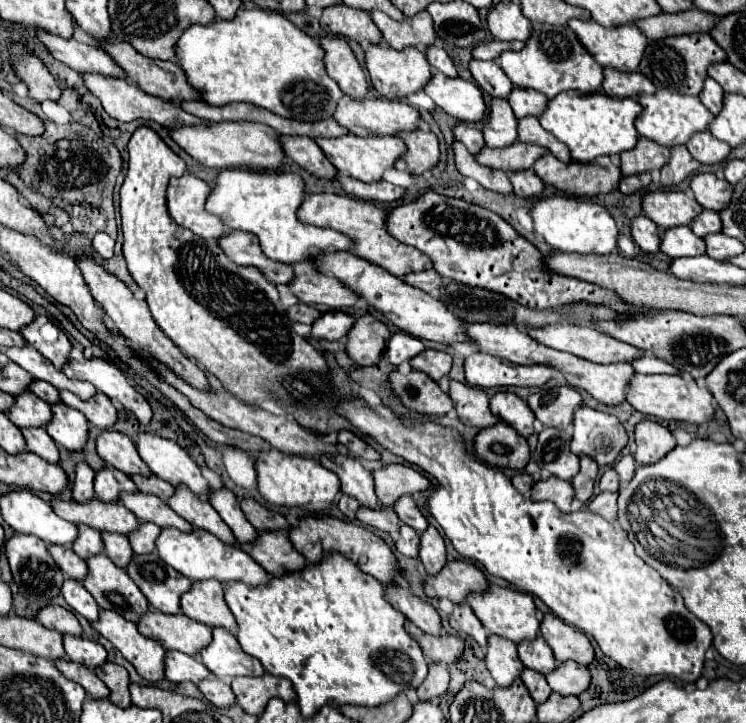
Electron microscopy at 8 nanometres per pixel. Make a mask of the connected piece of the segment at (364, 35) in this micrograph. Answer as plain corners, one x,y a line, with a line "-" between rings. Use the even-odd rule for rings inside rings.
340,3
334,7
326,7
320,17
320,27
336,37
352,39
360,45
376,45
382,41
380,29
376,29
370,13
350,9
348,5

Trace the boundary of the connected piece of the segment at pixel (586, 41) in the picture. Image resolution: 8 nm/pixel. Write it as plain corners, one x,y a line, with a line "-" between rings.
570,21
568,25
602,67
624,73
638,71
648,39
636,25
622,25
622,29
606,29
596,21

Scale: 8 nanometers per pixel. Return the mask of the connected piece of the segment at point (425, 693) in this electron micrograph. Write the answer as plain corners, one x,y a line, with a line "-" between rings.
430,663
430,673
428,673
426,681
418,687
418,699
420,701
430,701
430,699
434,701
434,699
438,699
440,695
446,693
448,683
450,683
448,669
444,665

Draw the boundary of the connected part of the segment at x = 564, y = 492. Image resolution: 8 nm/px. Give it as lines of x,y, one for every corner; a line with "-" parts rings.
550,477
546,481
536,481
532,485
532,501
552,501
560,511
568,513
574,499
574,489
568,481

